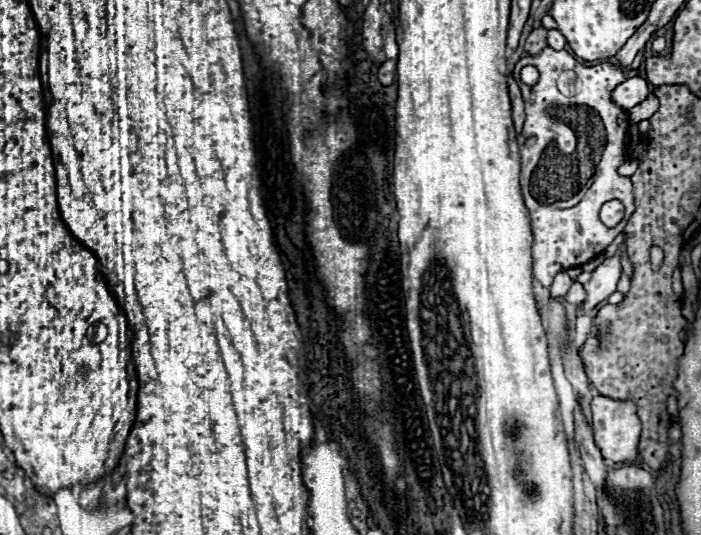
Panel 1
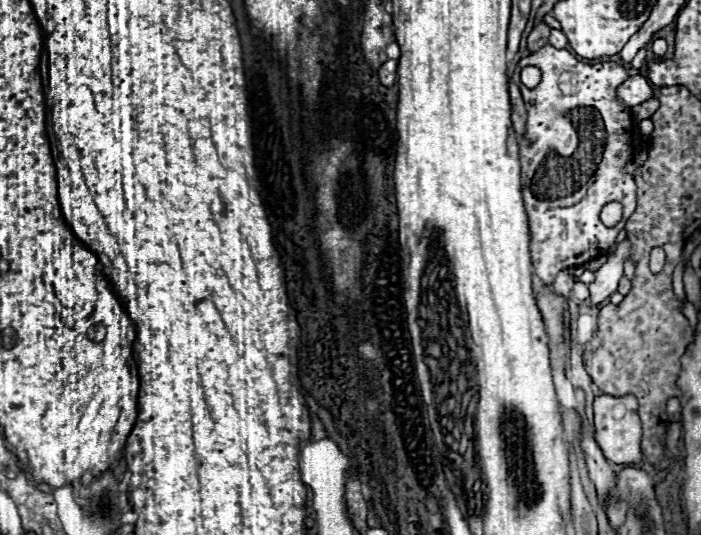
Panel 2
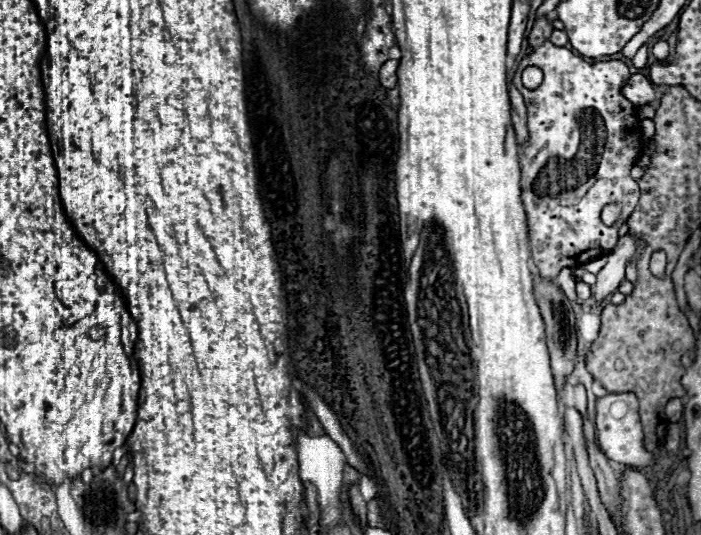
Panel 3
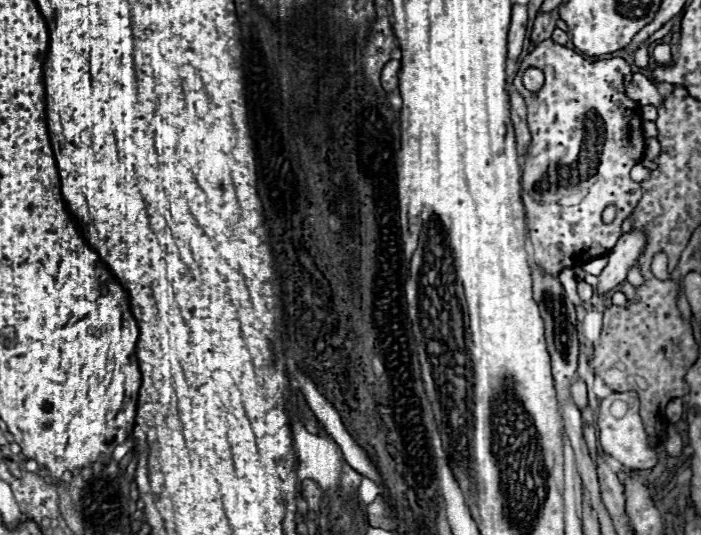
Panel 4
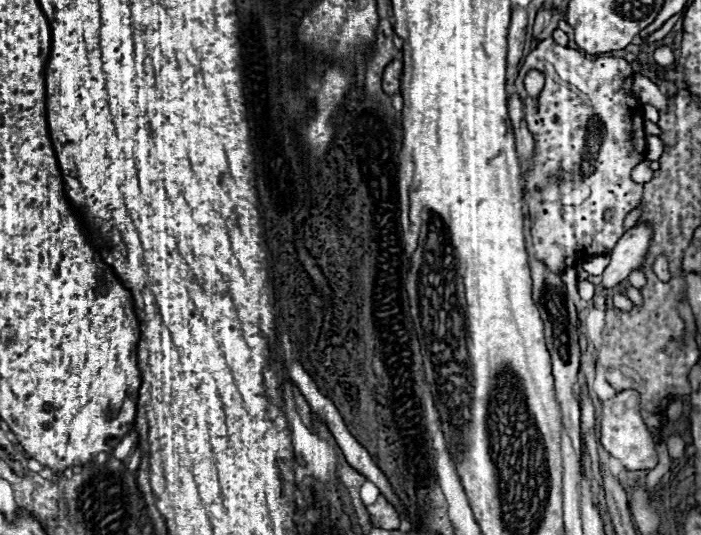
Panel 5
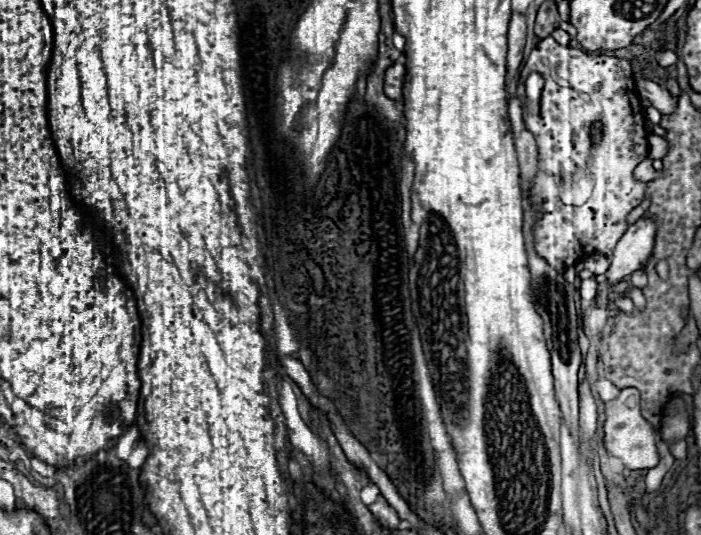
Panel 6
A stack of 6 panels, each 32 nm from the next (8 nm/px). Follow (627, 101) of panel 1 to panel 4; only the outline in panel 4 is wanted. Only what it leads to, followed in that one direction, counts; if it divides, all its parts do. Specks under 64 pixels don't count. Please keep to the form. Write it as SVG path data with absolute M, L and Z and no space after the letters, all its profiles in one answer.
M634 74L632 82L628 86L628 96L642 106L652 104L652 106L660 108L664 104L664 96L656 90L656 84L642 74Z

